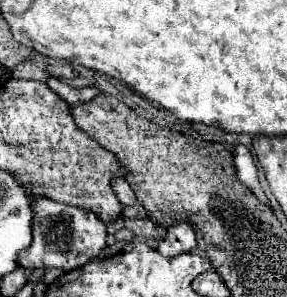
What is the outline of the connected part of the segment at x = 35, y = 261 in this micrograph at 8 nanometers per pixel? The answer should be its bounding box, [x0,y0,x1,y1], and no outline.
[19,198,107,272]

